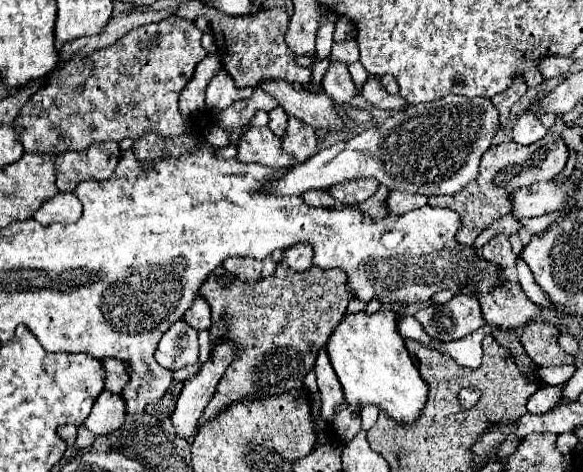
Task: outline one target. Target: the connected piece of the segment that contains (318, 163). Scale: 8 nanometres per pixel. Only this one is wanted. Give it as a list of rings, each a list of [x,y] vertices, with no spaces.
[[[447,95],[431,103],[409,105],[375,127],[319,151],[305,163],[295,163],[281,177],[269,179],[261,193],[301,197],[305,191],[329,189],[339,181],[361,177],[373,177],[389,191],[401,189],[427,197],[431,193],[457,193],[477,177],[479,159],[489,149],[497,129],[499,111],[491,99]]]

